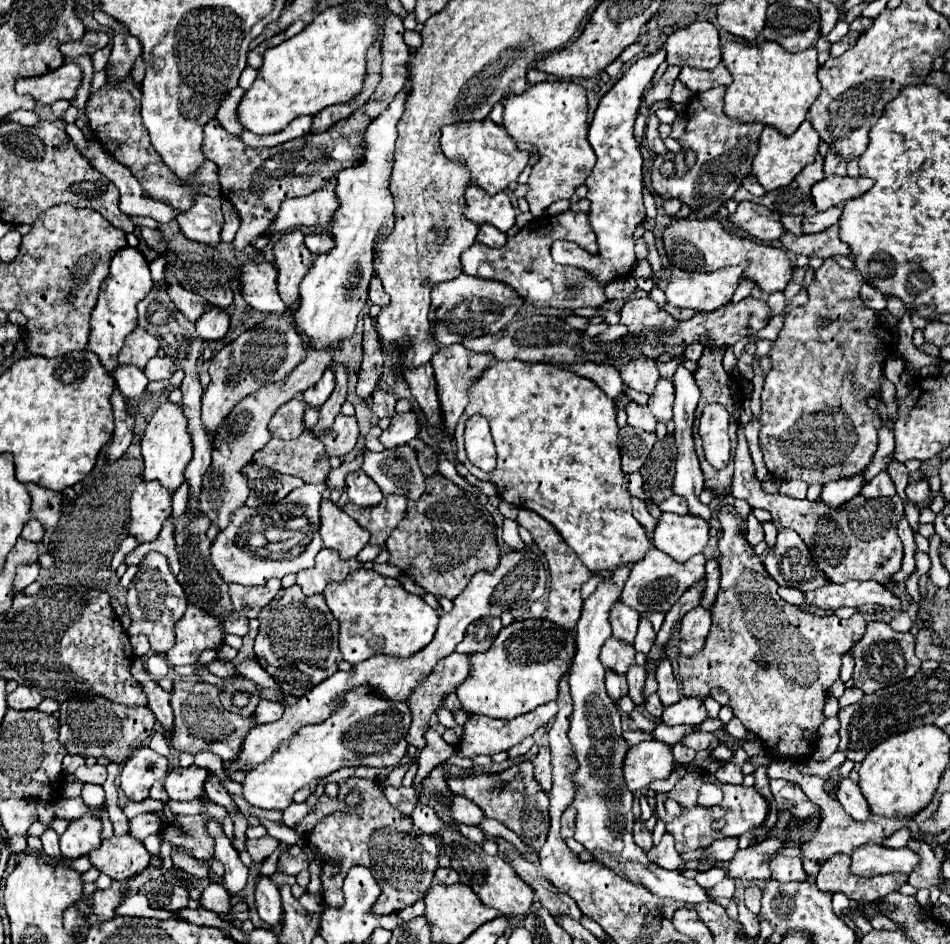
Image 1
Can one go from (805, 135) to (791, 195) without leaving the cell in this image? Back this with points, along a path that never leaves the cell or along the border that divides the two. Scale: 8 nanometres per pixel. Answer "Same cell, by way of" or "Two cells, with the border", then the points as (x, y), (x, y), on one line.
Two cells, with the border (765, 193), (773, 192), (791, 184), (808, 164), (815, 162), (817, 154)

